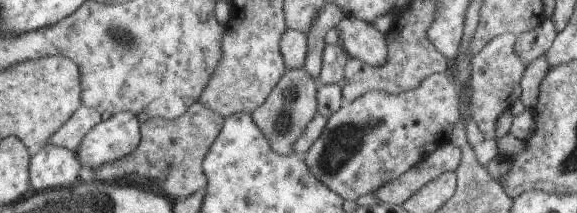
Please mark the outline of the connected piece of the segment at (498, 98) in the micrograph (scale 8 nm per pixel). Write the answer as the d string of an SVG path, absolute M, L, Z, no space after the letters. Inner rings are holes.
M501 34L495 36L493 40L489 40L475 56L471 62L471 84L473 84L473 96L471 96L471 114L475 124L479 126L481 134L485 140L493 140L495 134L495 122L497 118L511 110L513 102L517 102L521 98L521 78L525 74L525 68L529 64L525 64L519 54L515 52L515 42L517 36L515 34Z

